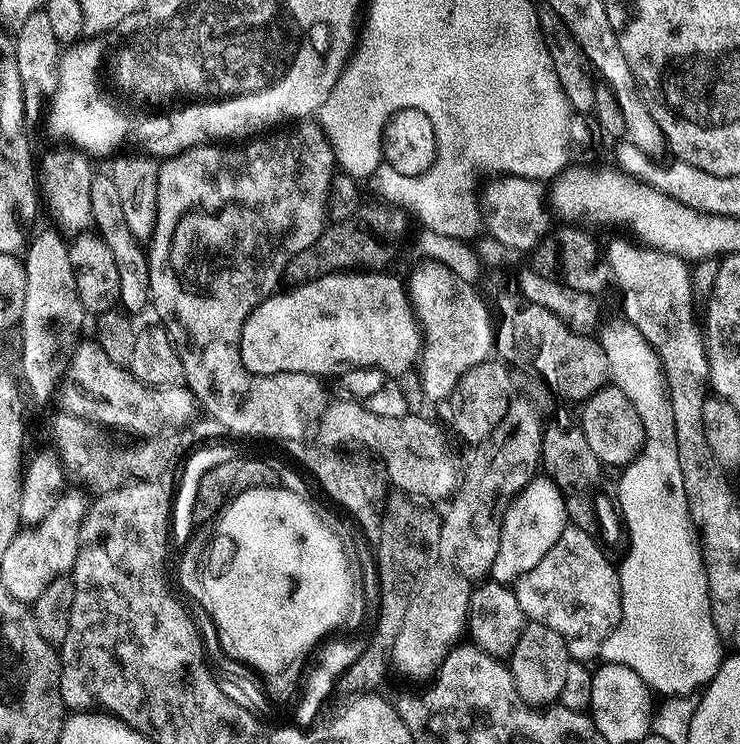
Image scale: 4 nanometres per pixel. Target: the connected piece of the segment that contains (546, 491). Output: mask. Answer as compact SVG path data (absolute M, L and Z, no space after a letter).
M537 475L512 499L511 506L506 510L498 554L490 573L491 579L511 585L522 574L526 574L526 570L534 570L534 566L538 566L538 562L546 558L546 550L550 550L550 546L558 542L569 524L568 511L558 486L547 475Z

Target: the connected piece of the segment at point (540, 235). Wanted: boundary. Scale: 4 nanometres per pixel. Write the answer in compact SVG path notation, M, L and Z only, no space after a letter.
M507 174L497 175L495 178L492 178L492 181L489 182L488 185L483 185L482 191L478 196L480 202L480 215L482 217L483 227L486 229L488 227L487 235L500 243L506 250L511 250L512 248L516 252L524 252L524 254L531 253L532 249L536 247L537 244L540 243L541 240L544 239L545 236L549 235L550 227L548 228L548 216L550 220L550 214L546 205L546 188L541 181L538 180L527 180L525 176L509 176Z

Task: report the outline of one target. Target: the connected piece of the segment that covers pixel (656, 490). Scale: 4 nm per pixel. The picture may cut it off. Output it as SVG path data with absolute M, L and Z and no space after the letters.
M620 332L606 340L608 367L615 387L624 391L634 410L638 410L638 418L642 418L644 447L635 460L619 473L620 481L614 491L614 500L626 529L628 553L624 561L618 564L622 598L620 621L606 642L602 642L599 659L610 664L630 666L630 670L637 672L653 693L661 697L687 696L703 689L714 678L722 659L722 641L712 621L708 575L700 553L700 537L687 509L666 372L654 349L638 334L628 332Z

